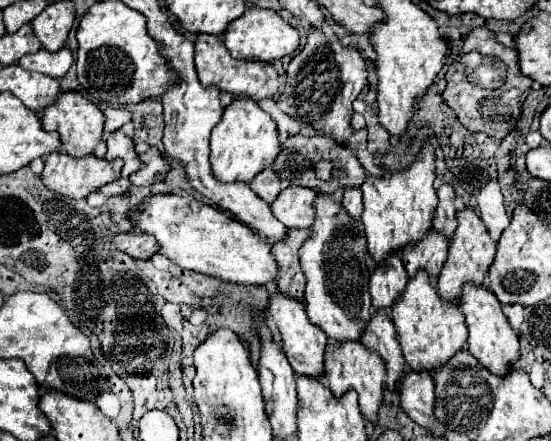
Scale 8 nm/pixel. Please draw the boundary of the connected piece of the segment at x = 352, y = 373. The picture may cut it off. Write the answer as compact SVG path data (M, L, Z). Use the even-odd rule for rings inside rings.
M346 340L346 344L330 344L328 342L324 368L326 368L326 372L322 374L322 382L326 386L330 386L330 390L336 396L344 394L348 388L354 388L358 392L362 414L370 422L374 422L378 406L382 402L382 386L384 386L384 364L382 364L382 358L378 356L378 352L368 350L360 342L350 342L350 340Z

